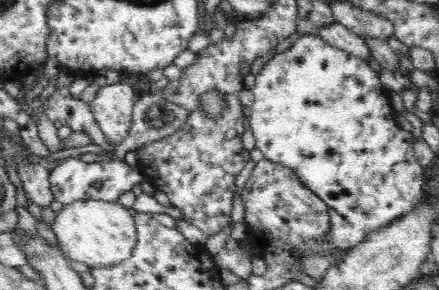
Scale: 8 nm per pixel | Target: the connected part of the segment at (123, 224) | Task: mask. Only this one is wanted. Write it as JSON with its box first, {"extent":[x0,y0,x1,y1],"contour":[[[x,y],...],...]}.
{"extent":[51,200,137,268],"contour":[[[78,200],[77,203],[65,205],[61,211],[55,213],[55,221],[51,225],[61,244],[61,250],[68,253],[72,260],[84,262],[91,268],[113,267],[132,256],[133,248],[137,243],[137,228],[135,218],[118,202],[103,200]]]}

